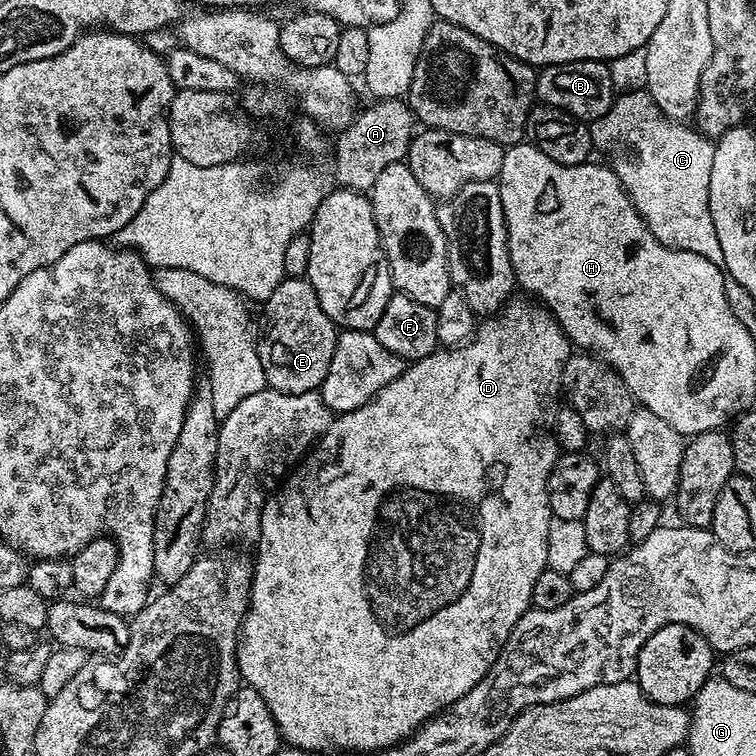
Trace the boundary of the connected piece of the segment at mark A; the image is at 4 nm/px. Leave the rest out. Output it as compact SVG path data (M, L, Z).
M403 99L376 100L369 108L361 107L350 122L350 126L346 126L344 131L335 137L336 157L332 160L332 172L337 180L335 183L341 188L350 188L353 192L371 193L378 174L382 174L386 166L401 163L407 157L408 147L414 135L412 124L414 125L412 109Z

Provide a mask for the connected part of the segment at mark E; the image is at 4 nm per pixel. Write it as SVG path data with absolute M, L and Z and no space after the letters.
M286 278L274 290L274 294L270 294L270 298L263 301L262 308L264 313L258 316L256 349L258 358L262 358L262 370L266 374L267 387L282 394L306 394L317 391L320 383L326 378L326 370L330 370L330 358L334 358L338 329L326 314L326 310L322 310L318 294L314 294L314 286L306 278Z

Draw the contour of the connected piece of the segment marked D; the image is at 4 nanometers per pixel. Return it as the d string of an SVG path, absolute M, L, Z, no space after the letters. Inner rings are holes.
M513 298L499 312L481 319L478 327L475 329L475 335L472 336L469 343L465 343L460 347L441 347L439 350L431 352L426 358L411 361L405 367L400 377L394 382L387 384L382 390L378 390L378 394L370 402L358 406L358 410L354 410L353 412L339 413L333 419L332 425L326 430L326 434L322 434L322 438L316 441L311 451L289 471L276 491L268 497L268 501L264 504L264 509L260 515L260 534L258 537L260 549L256 552L256 573L251 573L250 576L252 590L248 602L248 613L245 614L240 625L240 635L236 642L236 667L239 679L247 687L253 688L258 694L262 694L262 702L266 702L266 706L278 726L285 745L293 748L301 748L309 754L316 754L316 752L372 752L372 754L378 754L383 748L392 748L396 744L403 744L423 724L427 724L429 720L435 720L444 709L452 707L454 702L458 702L466 694L470 694L470 690L474 690L474 686L478 686L478 682L482 682L482 678L490 670L490 666L494 666L494 662L498 658L502 646L510 638L510 634L514 630L518 618L522 618L522 614L526 614L529 608L532 607L534 581L538 578L538 574L542 574L542 570L548 567L548 559L546 558L548 524L554 519L548 505L548 479L550 478L550 470L556 465L558 449L556 446L556 437L553 436L551 427L557 407L562 400L562 389L560 387L562 370L566 366L568 357L573 355L574 348L567 334L560 329L560 324L555 316L547 308L533 302L531 299L523 299ZM416 630L424 630L420 634L420 638L424 638L424 642L428 644L428 668L424 672L420 672L420 674L418 674L418 668L414 670L414 666L418 666L416 662L418 662L418 642L420 642L418 638L414 638L416 634L412 634L412 631ZM404 636L408 636L408 640L410 640L410 664L408 664L410 666L410 678L406 678L406 680L410 680L410 684L408 682L406 684L400 682L400 678L398 680L390 678L392 666L394 668L400 666L400 664L396 664L396 658L394 658L394 664L392 664L392 656L396 656L396 644L394 646L390 644L390 646L384 648L388 652L384 652L384 660L382 662L376 662L376 660L368 662L366 660L366 644L368 644L368 640L403 638Z

